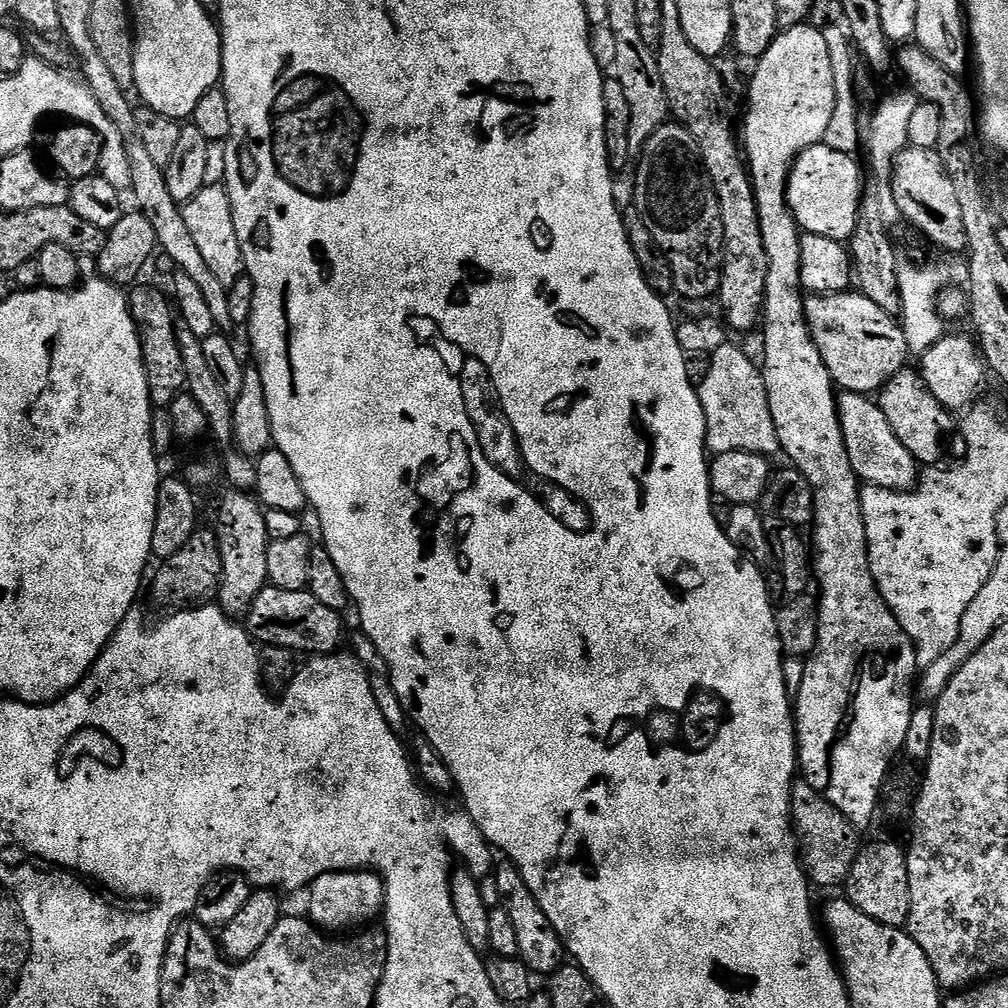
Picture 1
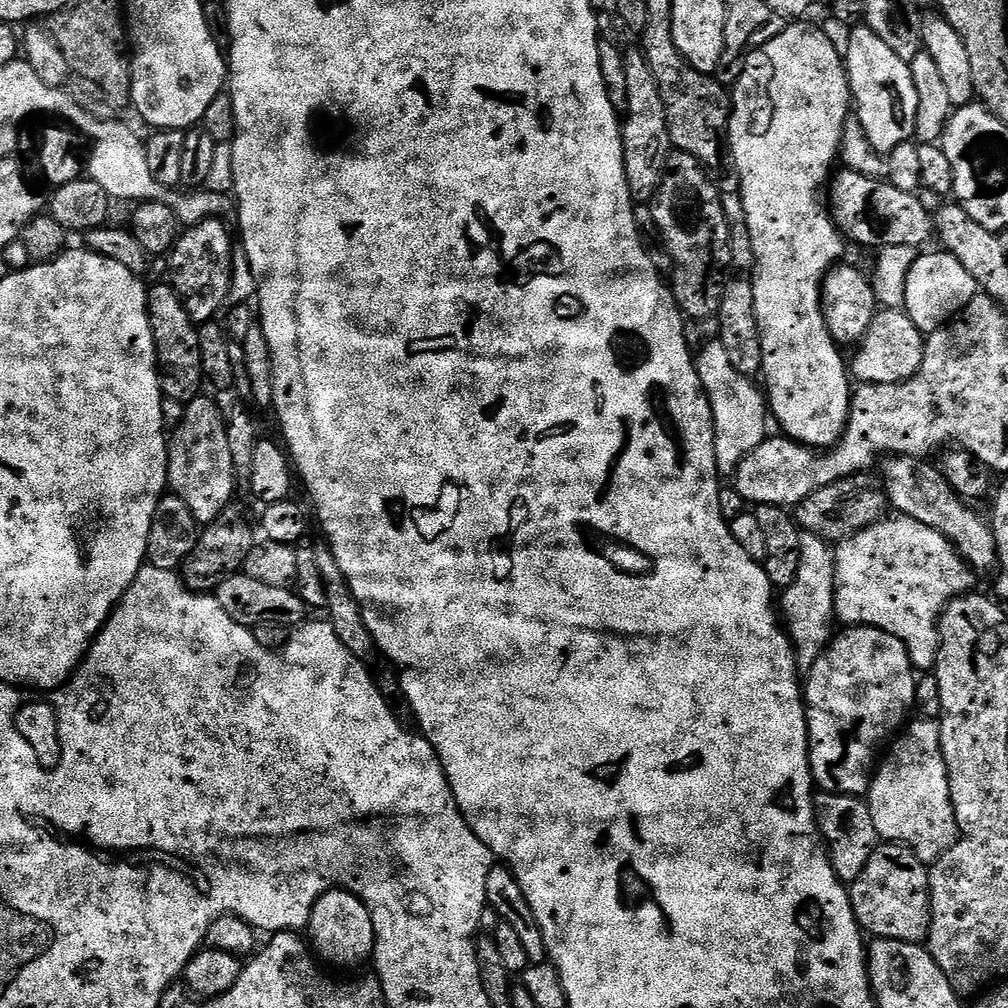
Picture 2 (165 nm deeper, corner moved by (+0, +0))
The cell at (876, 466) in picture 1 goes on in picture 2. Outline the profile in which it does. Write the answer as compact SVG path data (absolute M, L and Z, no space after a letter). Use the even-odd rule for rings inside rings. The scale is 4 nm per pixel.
M895 456L889 457L883 464L882 479L884 492L887 494L889 505L899 515L914 518L932 529L939 530L942 535L951 540L957 547L960 556L975 571L992 569L997 563L996 539L991 527L971 509L963 497L946 482L945 476L937 465L923 457Z

